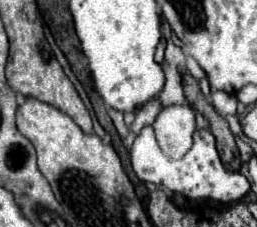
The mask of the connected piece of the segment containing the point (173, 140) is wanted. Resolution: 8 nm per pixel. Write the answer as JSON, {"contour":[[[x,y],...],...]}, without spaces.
{"contour":[[[171,104],[171,106],[163,106],[153,122],[153,130],[157,136],[157,142],[161,146],[161,150],[171,156],[171,158],[181,158],[193,144],[191,134],[195,132],[195,112],[189,104]]]}

